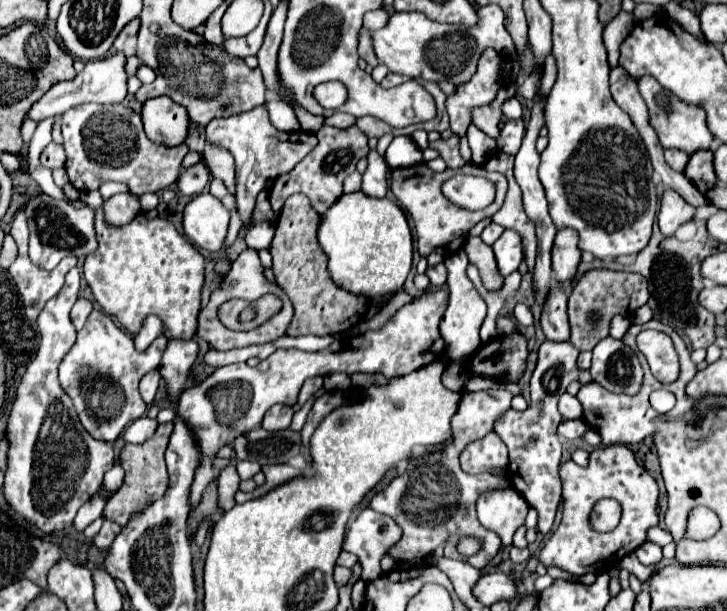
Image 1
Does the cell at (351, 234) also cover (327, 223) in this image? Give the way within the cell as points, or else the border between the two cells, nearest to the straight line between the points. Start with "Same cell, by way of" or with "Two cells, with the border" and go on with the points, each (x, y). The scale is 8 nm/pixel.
Same cell, by way of (342, 223)

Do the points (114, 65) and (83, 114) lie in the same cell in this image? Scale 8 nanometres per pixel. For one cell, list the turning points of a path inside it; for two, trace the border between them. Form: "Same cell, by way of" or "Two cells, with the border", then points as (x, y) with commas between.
Two cells, with the border (60, 117), (66, 111), (69, 111), (70, 109), (77, 107), (78, 105), (83, 105), (86, 103), (97, 103), (100, 105), (123, 104)

